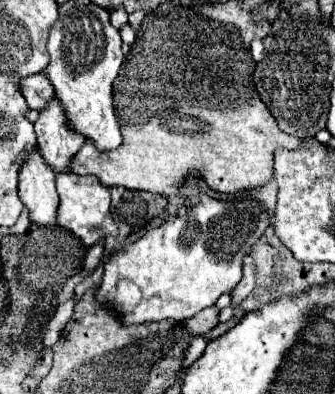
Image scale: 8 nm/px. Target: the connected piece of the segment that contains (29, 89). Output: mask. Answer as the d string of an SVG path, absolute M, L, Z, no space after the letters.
M44 72L26 76L20 80L20 84L22 84L22 96L26 98L26 102L32 110L44 110L48 106L48 102L54 98L52 84L48 82Z

